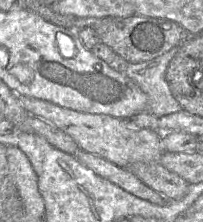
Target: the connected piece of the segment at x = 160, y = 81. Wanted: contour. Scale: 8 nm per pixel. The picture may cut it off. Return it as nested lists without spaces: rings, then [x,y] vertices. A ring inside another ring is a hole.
[[[179,46],[152,60],[127,64],[125,74],[147,95],[146,111],[158,118],[182,110],[166,80],[168,66],[178,51]]]

